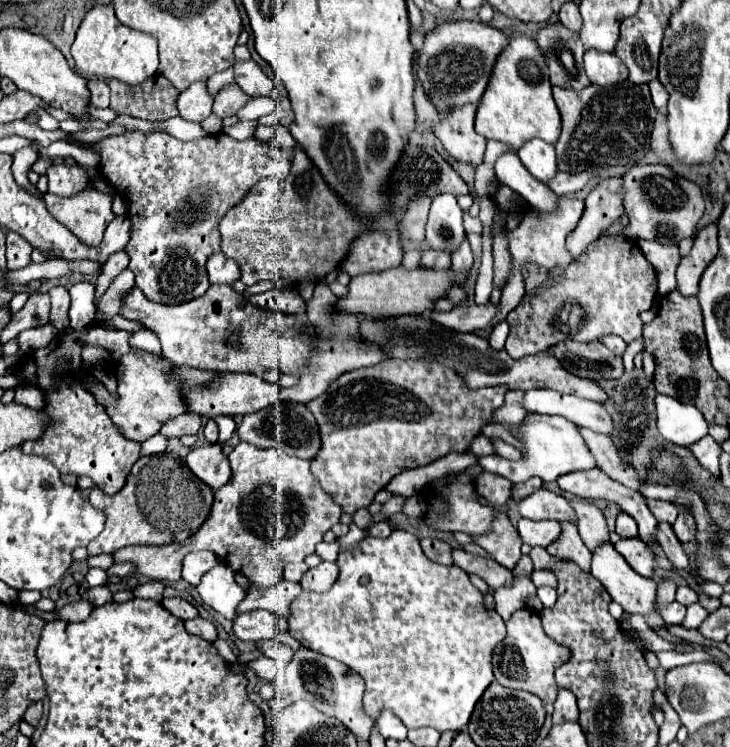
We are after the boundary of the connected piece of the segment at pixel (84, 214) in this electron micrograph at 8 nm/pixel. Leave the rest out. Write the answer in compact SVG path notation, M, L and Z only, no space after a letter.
M85 189L73 197L47 193L43 199L47 211L89 247L101 243L107 225L115 217L111 211L113 195L95 189Z

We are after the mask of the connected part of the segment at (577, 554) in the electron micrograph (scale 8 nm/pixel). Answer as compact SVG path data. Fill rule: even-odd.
M561 523L561 525L563 525L561 537L547 547L547 553L551 553L551 557L559 557L559 561L563 561L563 559L573 561L585 573L589 573L589 567L591 567L591 551L581 541L577 527L571 525L571 523Z

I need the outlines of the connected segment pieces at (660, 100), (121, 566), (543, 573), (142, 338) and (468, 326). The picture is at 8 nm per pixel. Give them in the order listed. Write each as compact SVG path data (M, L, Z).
M655 79L655 81L651 81L651 83L649 83L649 89L651 89L653 105L655 105L659 111L663 111L663 109L667 107L667 99L669 99L669 95L667 95L665 87Z
M117 563L115 567L111 567L107 571L107 575L119 575L119 577L129 577L129 575L135 575L135 565L133 563Z
M535 569L531 573L531 579L533 583L539 587L539 585L551 585L551 587L557 587L557 581L555 581L555 573L551 573L551 569Z
M137 329L137 331L133 331L129 343L131 343L133 347L145 349L145 351L149 351L149 353L159 353L159 351L161 351L159 339L157 339L155 333L151 333L149 329Z
M457 305L455 309L443 313L443 311L433 311L429 315L431 321L447 327L447 329L455 329L459 333L471 333L471 331L477 331L477 329L485 329L489 327L491 319L495 317L499 307L495 305L483 305L483 307L477 307L477 305Z

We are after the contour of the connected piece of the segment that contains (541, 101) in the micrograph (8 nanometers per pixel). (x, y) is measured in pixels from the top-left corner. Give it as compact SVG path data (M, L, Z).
M523 33L509 37L509 43L499 53L489 85L477 107L477 133L485 139L497 139L519 149L525 141L541 137L547 143L555 143L561 133L561 117L551 97L549 69L539 53L539 45Z

